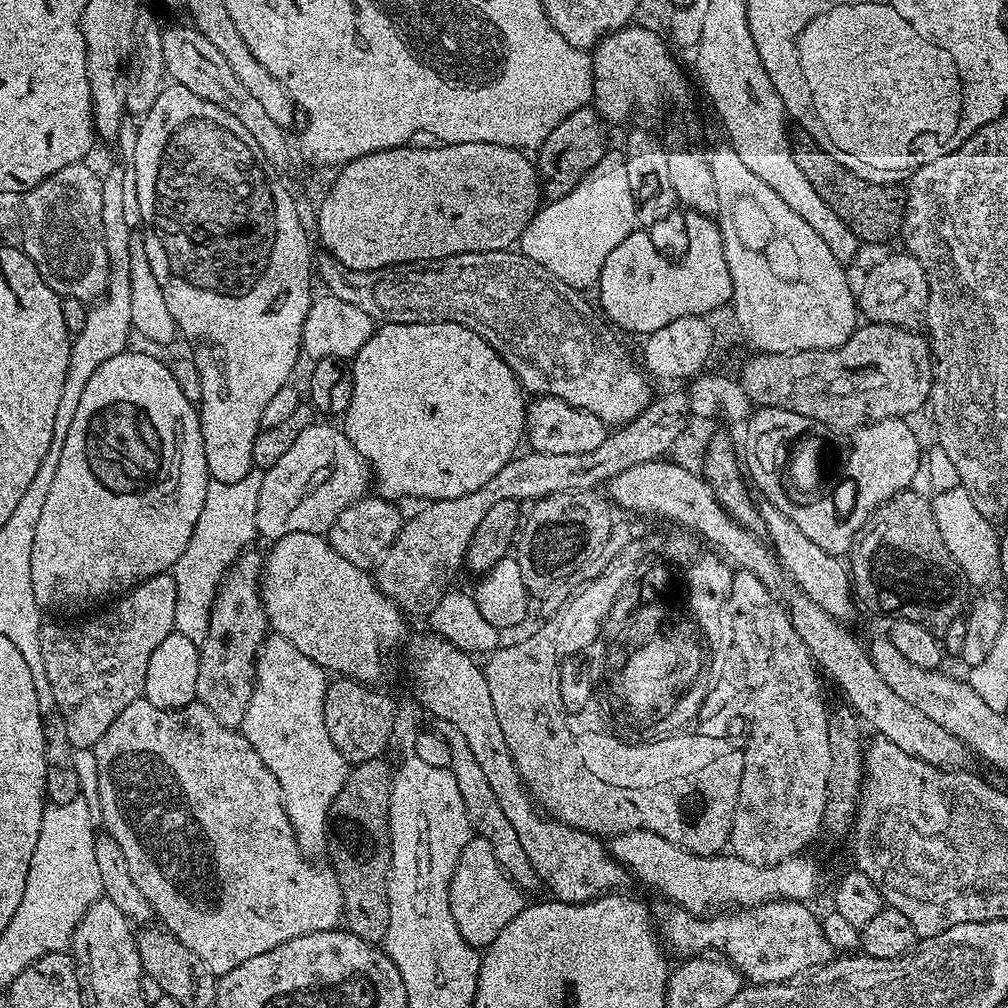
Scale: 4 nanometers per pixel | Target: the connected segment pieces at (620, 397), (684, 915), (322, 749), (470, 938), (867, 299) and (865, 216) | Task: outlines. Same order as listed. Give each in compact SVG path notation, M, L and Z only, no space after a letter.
M519 250L467 252L466 254L454 254L450 258L442 258L441 260L419 260L417 264L391 264L378 270L350 270L346 266L342 266L342 262L338 262L338 258L320 254L315 257L314 272L319 283L321 280L328 287L325 289L331 295L342 298L342 302L350 302L350 306L358 306L358 310L370 314L370 318L380 324L441 324L442 322L450 322L474 330L474 334L478 334L478 338L485 340L502 357L506 366L510 366L510 370L516 375L516 380L525 393L531 394L533 392L531 395L536 398L541 396L558 398L578 410L586 410L590 414L594 414L594 418L598 418L605 426L628 424L634 418L641 416L654 399L654 391L652 392L651 386L644 381L645 373L641 371L638 364L638 369L636 369L635 362L628 357L627 350L620 345L619 338L621 339L621 337L609 327L605 317L594 307L593 301L591 304L584 297L587 295L583 291L566 286L566 282L554 278L554 274L550 274L550 270L538 266L538 262L530 262L530 258L526 258Z
M768 900L765 904L756 904L752 908L725 910L707 918L696 916L679 906L664 906L658 912L658 936L669 949L677 952L677 957L687 958L701 954L719 954L742 973L745 981L752 984L777 984L795 980L809 970L827 964L833 959L834 949L824 933L824 925L819 915L808 909L807 903L799 900Z
M269 634L256 655L252 705L239 726L270 774L278 778L296 844L308 858L323 857L328 851L330 806L350 771L326 730L324 699L329 683L325 669L310 662L294 642Z
M473 835L458 858L458 866L454 870L448 891L450 910L462 938L466 938L466 942L474 949L487 948L490 942L494 942L494 938L498 938L498 934L502 934L502 926L518 918L526 906L524 896L522 889L505 876L498 858L494 858L494 850L490 850L490 842Z
M897 250L893 256L880 260L864 276L864 285L858 288L858 311L865 321L889 324L909 330L925 319L928 310L928 279L918 258Z
M797 127L791 133L794 162L798 162L798 170L806 174L810 186L818 190L818 198L846 222L846 226L856 235L857 241L868 244L884 244L887 240L896 240L900 235L900 227L904 221L907 191L899 183L871 184L868 180L858 178L846 166L842 166L826 150L818 146L818 142L805 128Z

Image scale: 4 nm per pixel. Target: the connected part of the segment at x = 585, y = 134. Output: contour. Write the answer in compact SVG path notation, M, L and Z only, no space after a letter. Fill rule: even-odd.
M595 107L579 108L570 114L570 118L562 118L553 132L542 142L538 149L540 160L535 161L536 171L542 181L542 196L545 201L554 201L569 194L577 186L588 171L597 166L605 152L609 151L608 136L604 133L606 121L601 118Z

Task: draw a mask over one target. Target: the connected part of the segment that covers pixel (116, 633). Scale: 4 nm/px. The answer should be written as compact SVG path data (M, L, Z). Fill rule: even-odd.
M170 574L143 580L135 588L129 588L111 605L109 612L84 620L80 628L76 624L48 624L40 629L42 662L46 666L44 680L52 691L52 700L66 722L66 734L72 747L77 750L95 749L98 738L106 734L110 722L130 706L130 702L141 699L146 686L146 666L150 666L150 654L158 647L162 638L170 635L175 627L174 605L178 603L178 590Z

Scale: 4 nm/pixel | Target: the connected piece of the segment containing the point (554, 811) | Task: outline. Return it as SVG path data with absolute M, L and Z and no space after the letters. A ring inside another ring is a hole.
M632 550L618 554L608 568L572 596L567 607L545 619L537 632L530 633L521 644L505 643L497 648L487 657L488 664L483 665L484 677L490 686L490 698L494 702L502 734L506 734L506 746L510 746L510 754L514 754L518 774L533 800L551 819L601 838L646 830L699 856L715 856L729 847L734 806L738 806L738 794L742 786L744 754L737 745L735 748L730 741L720 736L684 736L688 734L669 734L647 742L636 742L640 744L627 744L616 736L608 736L607 731L575 732L566 730L564 724L560 724L563 708L556 704L559 663L562 658L572 655L580 645L592 640L597 621L612 600L612 592L618 592L620 581L630 574L629 562L637 558L637 553ZM540 674L544 690L548 680L548 698L546 694L540 696ZM544 714L556 716L556 728L546 726Z

